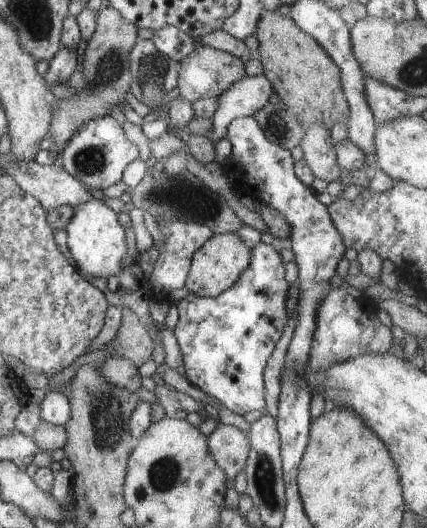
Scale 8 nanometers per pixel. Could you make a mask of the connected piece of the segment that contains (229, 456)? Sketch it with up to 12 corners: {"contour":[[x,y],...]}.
{"contour":[[220,423],[207,437],[227,487],[247,463],[249,435]]}

